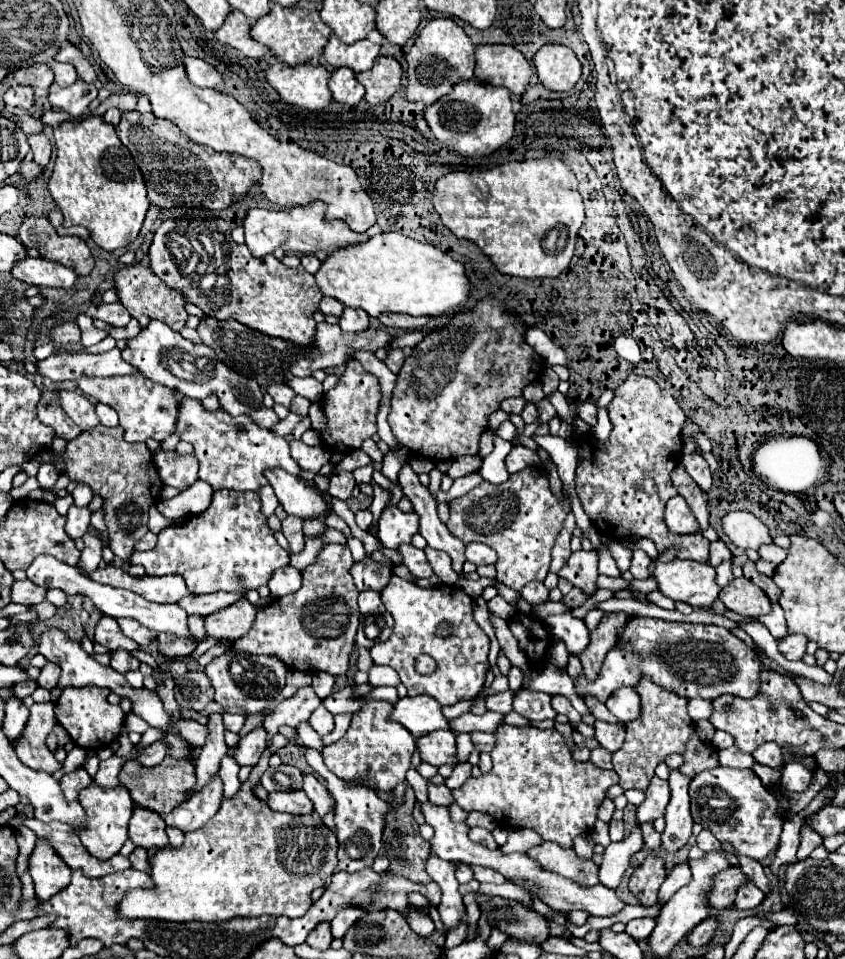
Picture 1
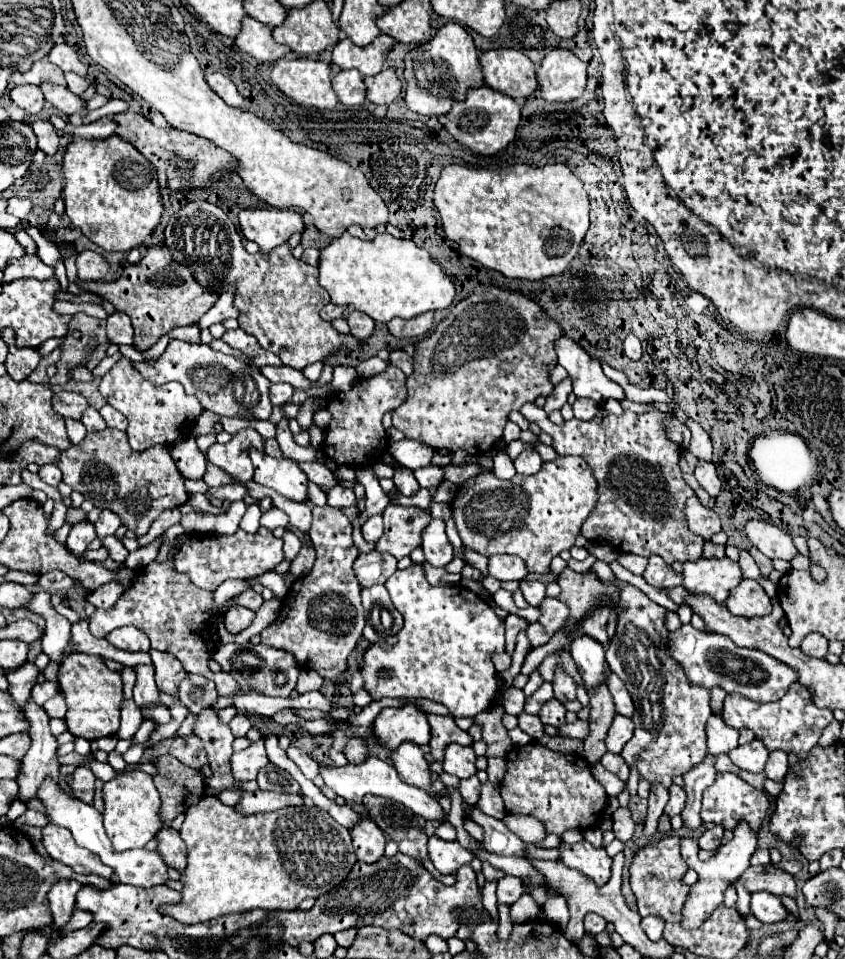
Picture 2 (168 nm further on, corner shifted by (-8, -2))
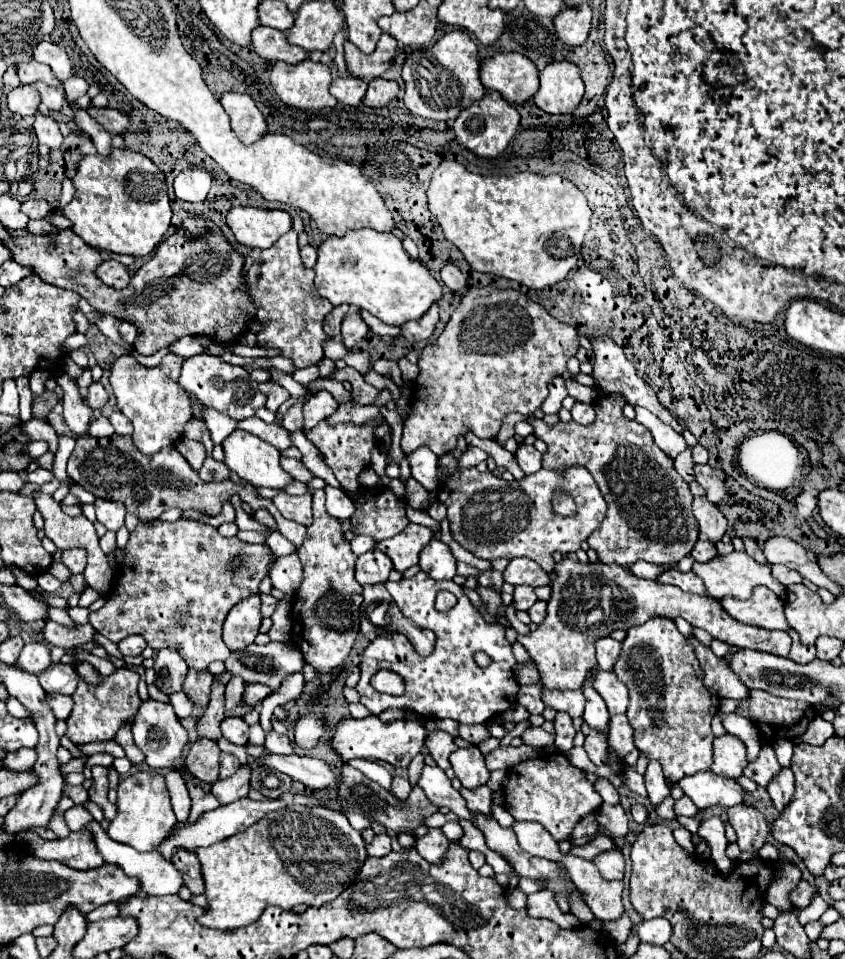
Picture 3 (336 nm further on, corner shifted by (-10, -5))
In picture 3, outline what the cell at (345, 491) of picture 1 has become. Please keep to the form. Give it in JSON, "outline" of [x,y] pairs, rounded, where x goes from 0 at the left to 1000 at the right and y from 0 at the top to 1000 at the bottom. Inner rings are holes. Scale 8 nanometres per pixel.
{"outline":[[[385,507],[387,515],[387,534],[401,542],[413,542],[420,536],[420,523],[404,511],[394,507]]]}

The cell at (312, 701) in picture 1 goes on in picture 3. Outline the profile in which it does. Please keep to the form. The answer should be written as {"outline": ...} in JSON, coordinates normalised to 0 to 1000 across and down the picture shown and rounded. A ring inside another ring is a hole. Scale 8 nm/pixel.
{"outline":[[[340,840],[328,847],[318,847],[309,857],[299,859],[290,868],[271,872],[245,884],[233,884],[231,891],[238,899],[243,934],[247,941],[243,955],[236,957],[236,964],[264,970],[285,968],[302,961],[316,945],[330,945],[335,949],[344,949],[351,943],[382,945],[396,938],[420,918],[425,905],[434,897],[427,868],[413,859],[408,849],[385,840]]]}

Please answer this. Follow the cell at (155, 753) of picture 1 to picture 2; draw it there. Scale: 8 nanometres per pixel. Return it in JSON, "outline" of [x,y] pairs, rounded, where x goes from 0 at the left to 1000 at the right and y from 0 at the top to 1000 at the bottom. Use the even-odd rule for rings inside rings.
{"outline":[[[231,766],[207,769],[207,771],[202,773],[200,785],[202,785],[205,789],[209,789],[214,796],[219,796],[221,800],[226,800],[226,802],[236,802],[236,804],[238,804],[243,798],[247,798],[245,783],[243,783],[238,771],[231,769]]]}

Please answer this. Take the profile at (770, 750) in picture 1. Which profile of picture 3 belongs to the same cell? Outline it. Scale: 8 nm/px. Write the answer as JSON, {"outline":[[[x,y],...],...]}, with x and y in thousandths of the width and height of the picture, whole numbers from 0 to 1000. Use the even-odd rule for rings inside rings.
{"outline":[[[924,801],[922,809],[917,809],[917,813],[912,813],[912,818],[908,818],[908,826],[910,826],[917,843],[924,847],[938,830],[938,805],[936,805],[936,801]]]}

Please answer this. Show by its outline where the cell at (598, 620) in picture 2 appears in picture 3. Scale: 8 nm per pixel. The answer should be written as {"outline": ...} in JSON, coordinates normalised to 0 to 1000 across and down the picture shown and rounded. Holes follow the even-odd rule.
{"outline":[[[716,663],[716,665],[709,665],[707,672],[707,692],[711,699],[723,699],[730,684],[733,684],[733,676],[735,676],[735,669],[730,667],[723,667],[723,663]]]}

